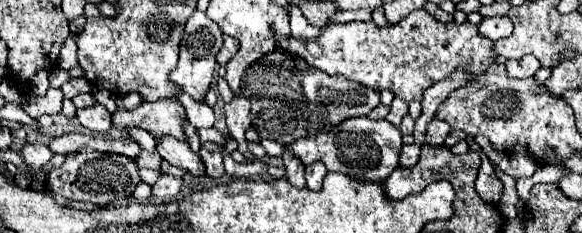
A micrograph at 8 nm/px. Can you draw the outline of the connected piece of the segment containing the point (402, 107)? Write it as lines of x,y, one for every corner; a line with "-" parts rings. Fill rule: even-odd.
395,98
393,104
391,104
391,110
387,114
387,120
393,124
393,126
399,126
401,118
407,114
407,102
403,102
401,98

